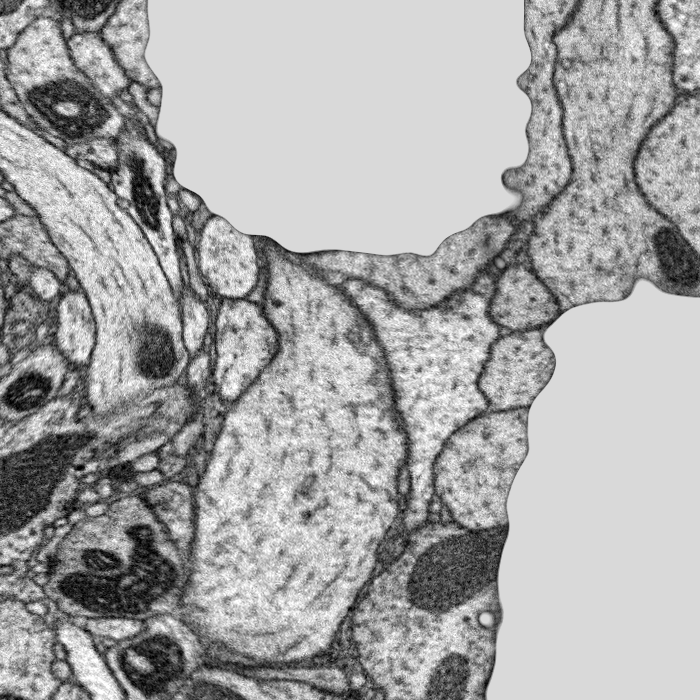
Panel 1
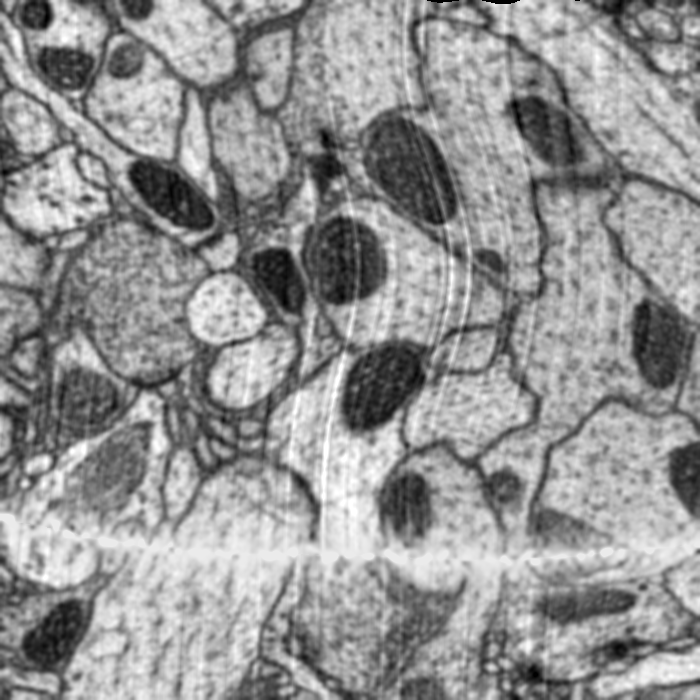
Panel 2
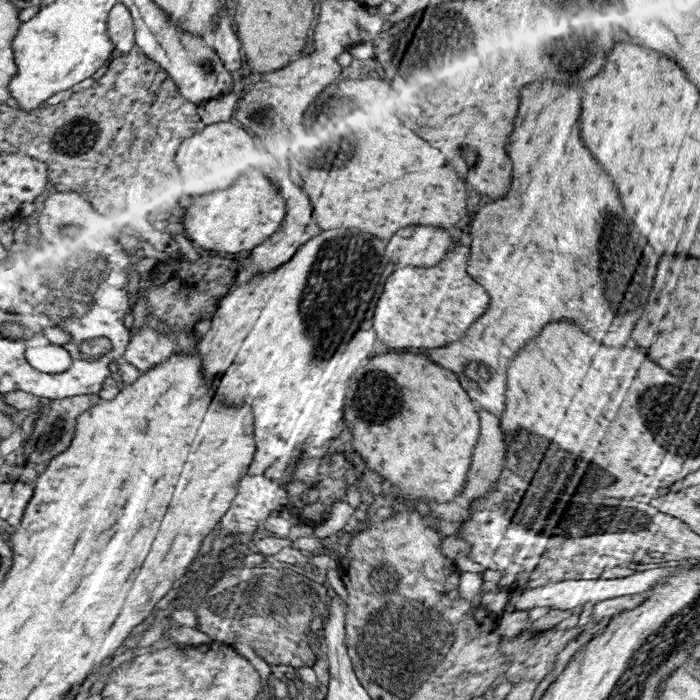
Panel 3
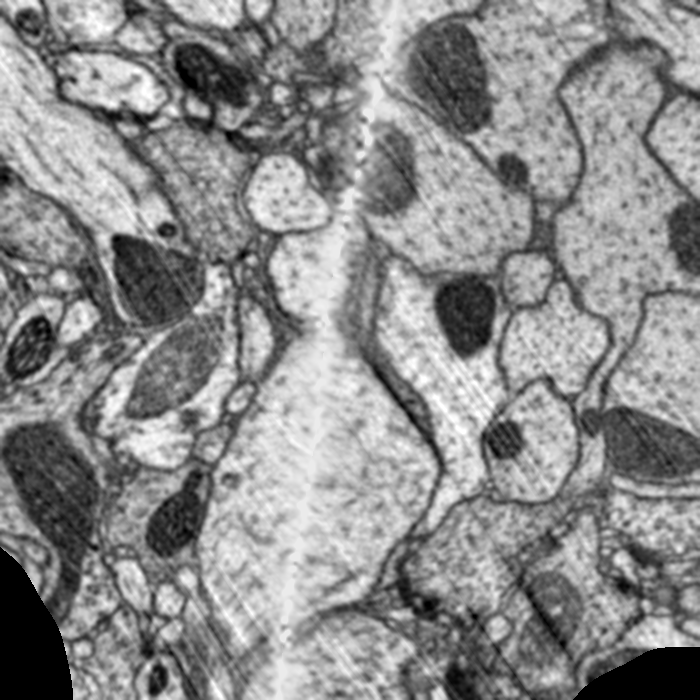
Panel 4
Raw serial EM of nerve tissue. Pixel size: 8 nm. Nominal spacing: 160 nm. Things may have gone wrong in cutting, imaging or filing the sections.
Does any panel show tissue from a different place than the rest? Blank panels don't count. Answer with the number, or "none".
none

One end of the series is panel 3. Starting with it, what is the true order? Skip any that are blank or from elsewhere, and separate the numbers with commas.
3, 2, 4, 1

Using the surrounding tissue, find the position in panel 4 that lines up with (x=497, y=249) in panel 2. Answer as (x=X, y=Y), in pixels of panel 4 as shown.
(x=524, y=173)

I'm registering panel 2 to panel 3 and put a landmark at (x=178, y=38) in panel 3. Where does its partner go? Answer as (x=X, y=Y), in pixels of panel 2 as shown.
(x=159, y=192)

